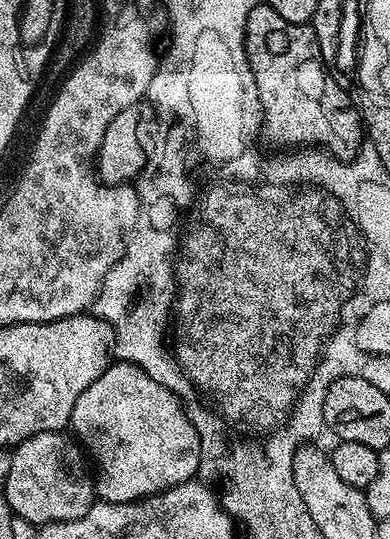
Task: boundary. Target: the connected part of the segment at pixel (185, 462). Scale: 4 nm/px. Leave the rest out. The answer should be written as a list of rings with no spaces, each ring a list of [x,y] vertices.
[[[130,361],[110,364],[103,375],[83,391],[83,395],[75,399],[71,429],[95,466],[95,493],[103,501],[127,503],[161,493],[164,489],[194,480],[198,476],[197,468],[203,464],[199,435],[185,413],[181,398]]]

